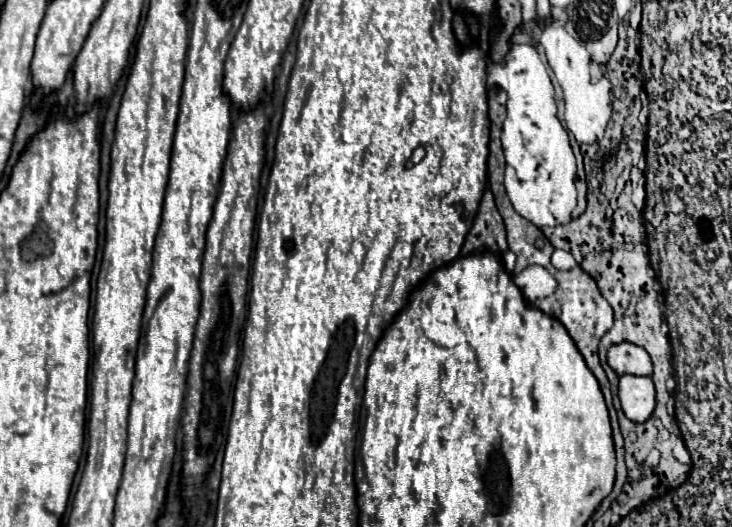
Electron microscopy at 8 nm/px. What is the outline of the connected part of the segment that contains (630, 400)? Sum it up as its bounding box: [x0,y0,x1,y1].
[619,376,655,422]

